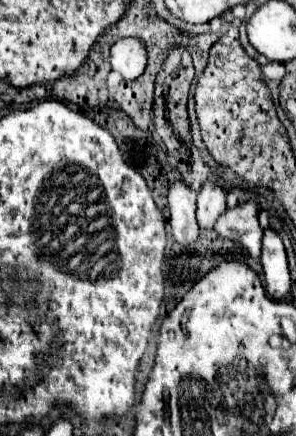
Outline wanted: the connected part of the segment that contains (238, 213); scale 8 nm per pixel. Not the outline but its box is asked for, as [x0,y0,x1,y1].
[215,200,263,260]

